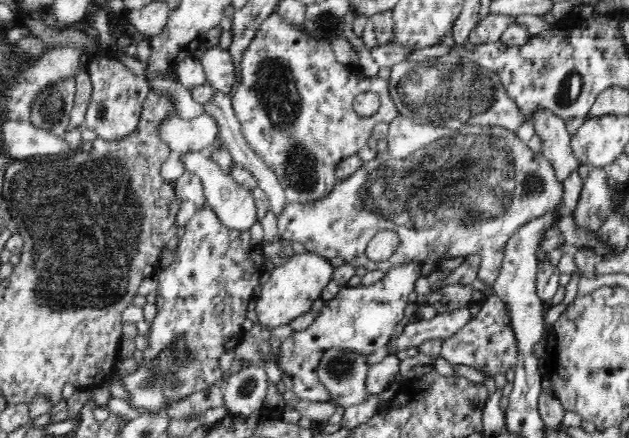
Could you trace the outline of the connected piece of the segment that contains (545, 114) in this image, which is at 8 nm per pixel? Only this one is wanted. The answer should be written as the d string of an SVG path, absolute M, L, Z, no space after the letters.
M542 106L536 107L530 118L536 131L535 135L542 140L541 154L554 167L558 183L564 183L569 174L580 166L580 161L575 158L571 148L566 121Z

